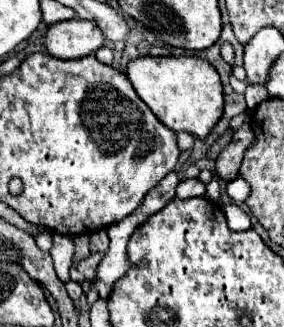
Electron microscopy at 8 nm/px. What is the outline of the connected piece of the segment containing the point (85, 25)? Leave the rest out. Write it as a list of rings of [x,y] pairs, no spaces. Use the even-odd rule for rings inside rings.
[[[72,19],[52,25],[46,33],[46,51],[58,59],[80,59],[104,47],[104,33],[94,21]]]

